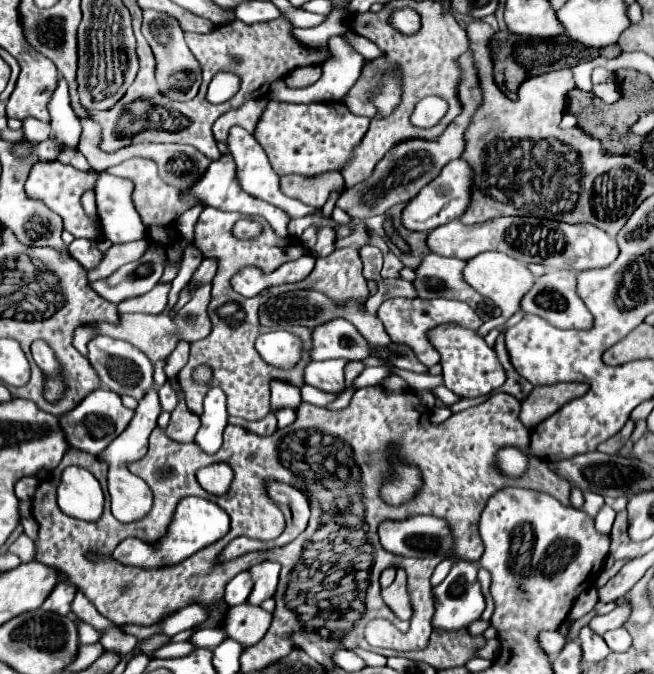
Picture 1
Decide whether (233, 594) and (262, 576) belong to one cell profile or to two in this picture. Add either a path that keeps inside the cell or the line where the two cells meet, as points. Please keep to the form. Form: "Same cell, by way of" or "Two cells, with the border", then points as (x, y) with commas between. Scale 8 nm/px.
Two cells, with the border (246, 604), (247, 599), (249, 598), (249, 595), (251, 594), (253, 588), (253, 580), (251, 579), (251, 576), (249, 575), (248, 571)

